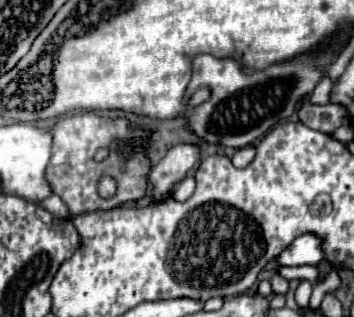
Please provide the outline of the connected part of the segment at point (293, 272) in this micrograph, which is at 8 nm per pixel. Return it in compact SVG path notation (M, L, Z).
M304 265L304 267L280 267L278 273L284 279L308 279L312 283L320 281L320 271L316 267L310 267L310 265Z

